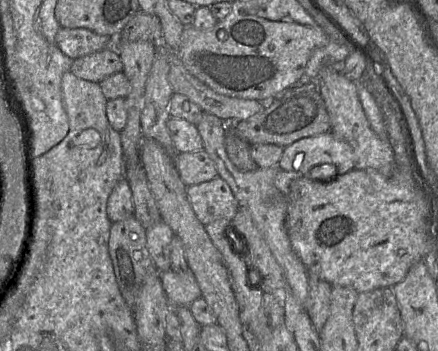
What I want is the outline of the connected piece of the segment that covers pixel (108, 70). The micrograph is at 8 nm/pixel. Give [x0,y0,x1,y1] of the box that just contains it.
[69,46,123,83]

